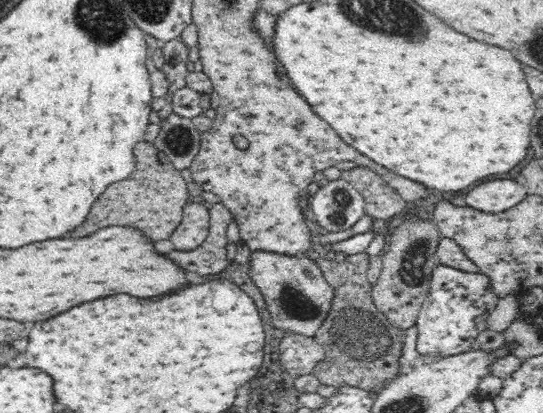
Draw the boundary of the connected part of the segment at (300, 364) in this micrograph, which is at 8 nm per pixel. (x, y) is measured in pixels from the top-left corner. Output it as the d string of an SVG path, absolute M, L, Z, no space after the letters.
M291 332L281 334L281 343L279 344L278 350L281 366L286 368L293 377L312 375L316 364L324 358L324 347L314 337Z

